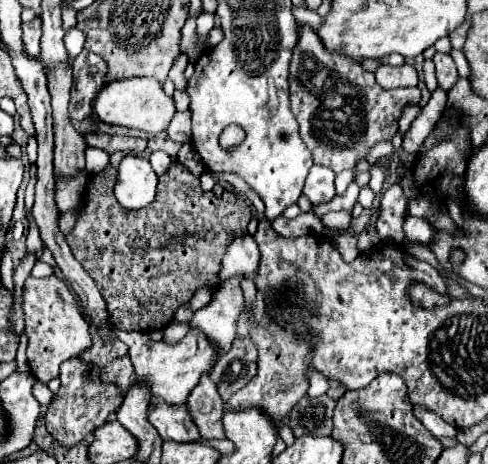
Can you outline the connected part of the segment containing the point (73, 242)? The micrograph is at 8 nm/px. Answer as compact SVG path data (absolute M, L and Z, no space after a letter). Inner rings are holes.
M175 160L171 166L169 166L169 170L165 172L165 174L161 174L159 176L159 194L157 194L157 198L155 198L155 202L149 206L149 208L143 208L143 210L125 210L123 206L119 206L119 202L115 202L115 194L113 194L113 188L115 188L115 172L117 172L117 168L113 166L113 164L109 164L103 172L99 172L99 174L93 174L93 178L89 178L89 182L87 182L87 188L85 188L85 192L83 192L83 202L85 202L85 208L81 210L81 216L79 216L79 220L77 220L77 224L75 224L75 228L67 234L67 244L69 244L69 248L71 248L71 252L73 252L73 256L81 262L81 266L89 272L89 276L95 280L95 284L99 286L99 290L101 290L101 294L103 294L103 298L105 298L105 302L107 302L107 310L109 310L109 314L113 316L113 322L115 322L115 326L119 328L119 330L125 330L125 332L133 332L133 330L137 330L137 332L151 332L151 330L163 330L167 324L169 324L169 318L173 316L173 312L179 308L179 306L183 306L183 304L187 304L189 300L191 300L191 296L195 294L195 290L199 288L199 286L205 286L205 284L209 284L211 288L215 288L215 286L219 286L221 284L221 280L219 280L219 270L221 270L221 260L223 260L223 254L225 254L225 250L227 250L227 246L229 246L229 242L235 238L235 236L239 236L239 234L245 234L247 232L247 222L251 220L251 210L249 210L249 206L247 206L247 202L245 200L241 200L241 198L237 198L231 190L225 190L221 196L215 196L213 192L203 192L201 190L201 186L199 186L199 178L195 176L195 174L191 174L179 160ZM175 226L183 226L183 228L191 228L191 230L197 230L195 234L193 234L193 242L175 242L175 244L159 244L159 240L163 240L163 238L173 238L173 230L177 230Z

